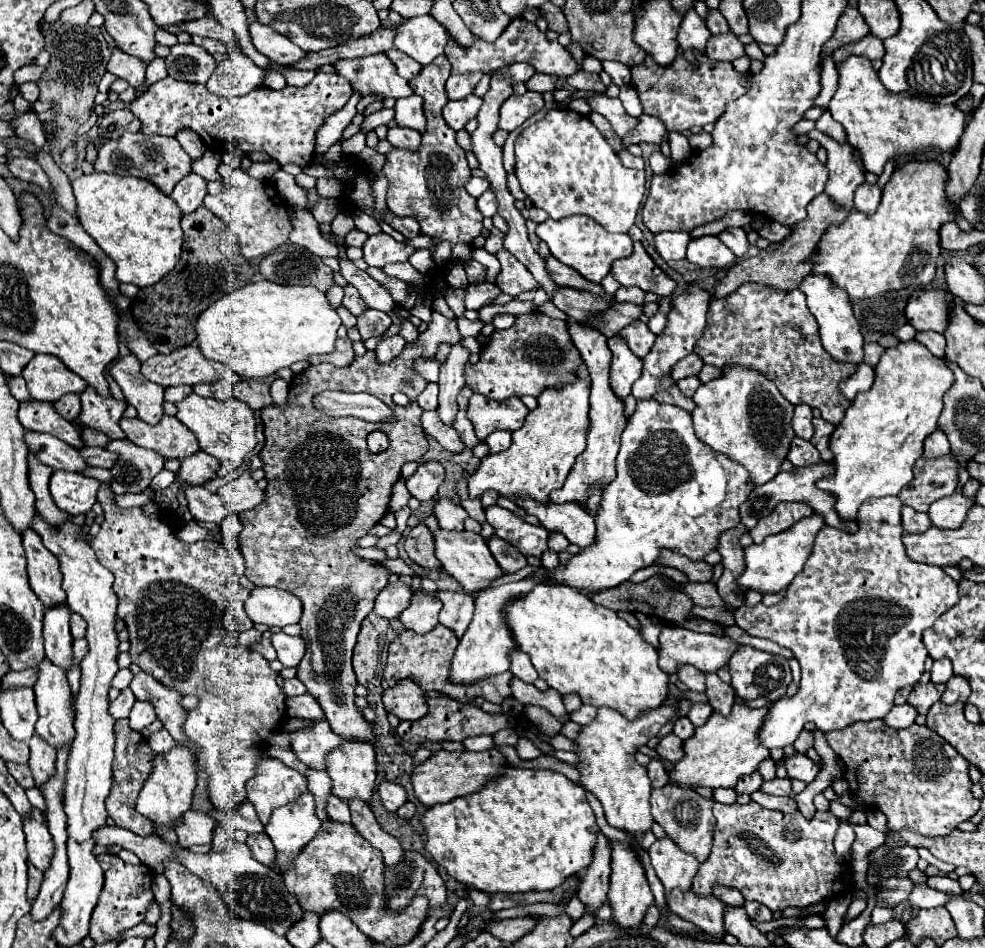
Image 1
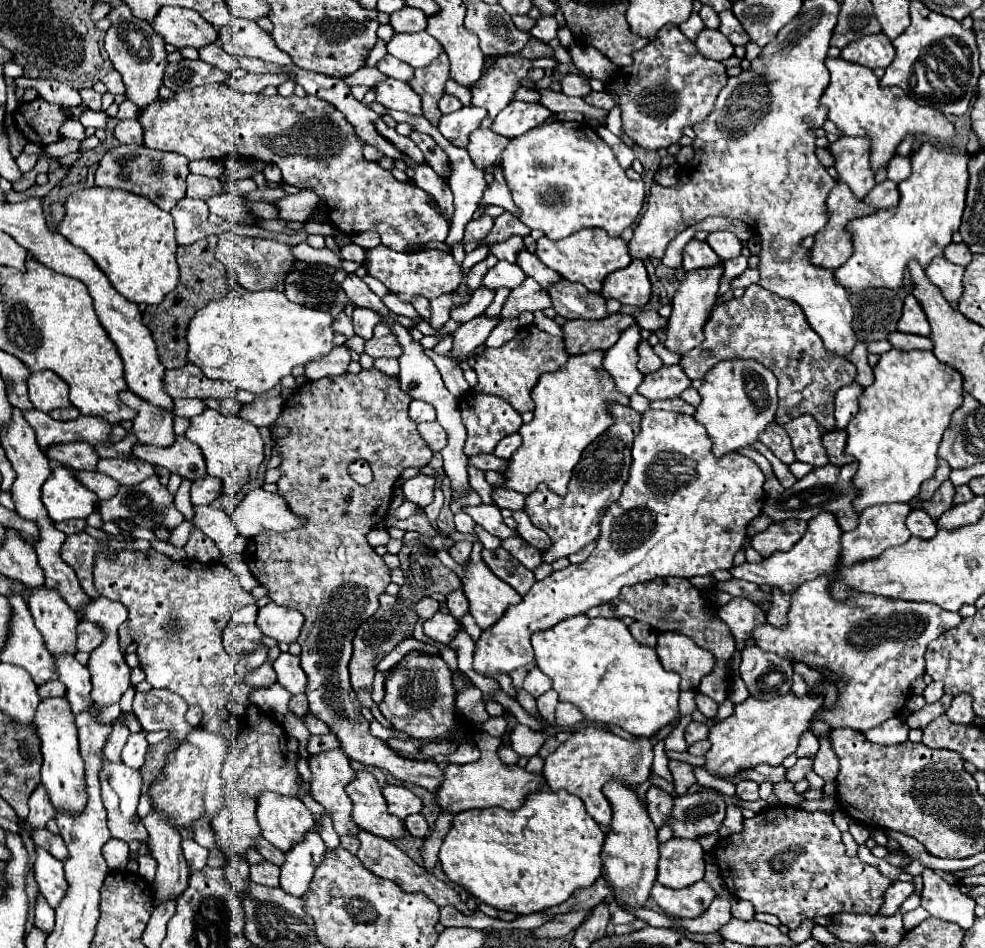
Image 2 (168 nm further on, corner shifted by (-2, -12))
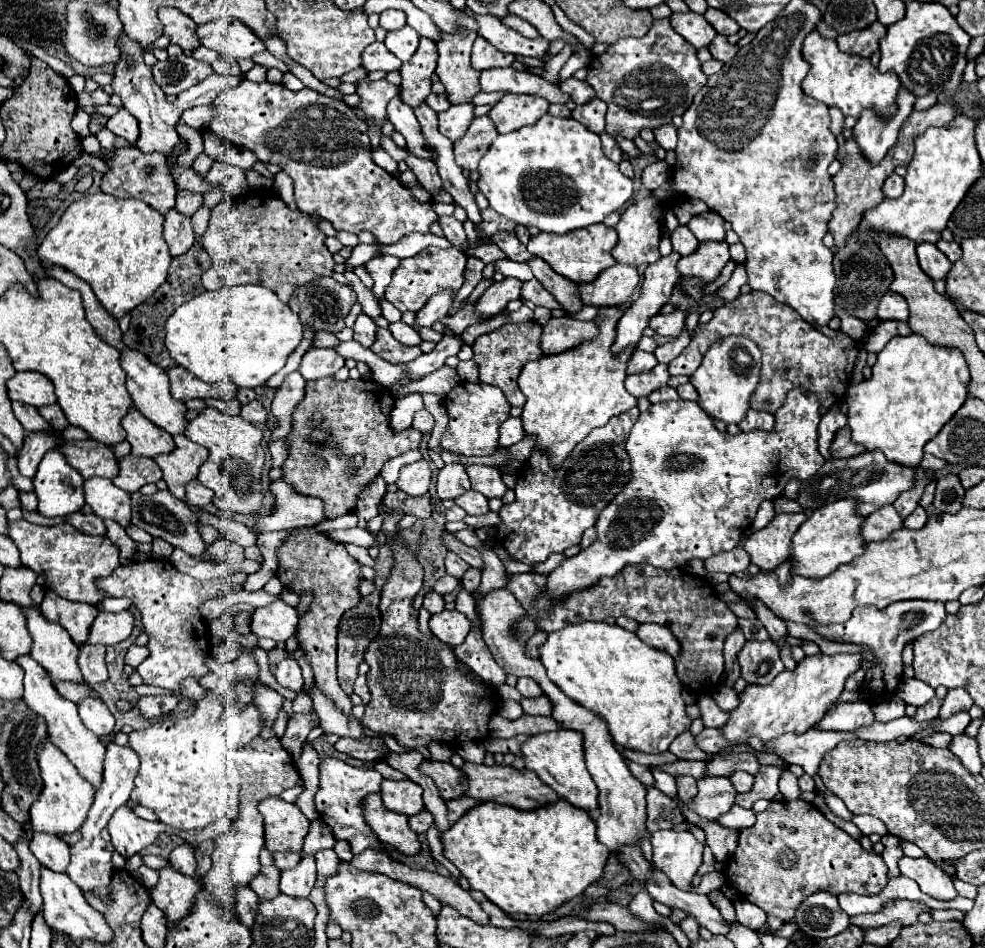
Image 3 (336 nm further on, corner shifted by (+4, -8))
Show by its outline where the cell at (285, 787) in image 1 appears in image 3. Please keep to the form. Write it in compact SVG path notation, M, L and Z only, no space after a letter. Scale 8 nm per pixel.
M267 796L259 802L259 812L265 820L265 848L269 852L301 852L309 820L295 804Z

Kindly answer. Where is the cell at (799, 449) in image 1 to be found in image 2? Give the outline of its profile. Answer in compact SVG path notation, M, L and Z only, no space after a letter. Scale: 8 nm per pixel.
M779 424L767 426L765 428L765 434L761 434L759 442L763 442L783 464L795 462L791 440L789 440L789 436L787 436L787 432L785 432L783 426L779 426Z

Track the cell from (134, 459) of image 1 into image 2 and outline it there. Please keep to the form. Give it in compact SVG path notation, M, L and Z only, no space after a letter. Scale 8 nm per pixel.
M157 476L147 478L145 482L141 482L139 486L121 486L117 496L111 500L105 500L99 504L99 512L103 522L117 522L117 520L131 520L135 526L143 526L149 530L157 530L157 528L167 528L169 532L173 528L177 528L185 518L183 514L179 514L179 510L175 508L169 490L159 482Z

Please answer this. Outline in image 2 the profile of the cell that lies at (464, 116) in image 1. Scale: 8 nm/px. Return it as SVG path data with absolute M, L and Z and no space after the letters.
M463 106L457 112L441 116L439 130L453 146L465 148L469 144L469 134L481 126L481 120L485 116L487 110L481 110L477 106Z

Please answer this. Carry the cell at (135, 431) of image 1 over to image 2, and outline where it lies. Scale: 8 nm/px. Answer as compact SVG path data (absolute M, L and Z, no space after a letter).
M177 436L175 444L169 448L137 444L133 454L145 462L163 466L169 472L177 472L181 478L187 478L187 480L197 480L197 478L207 476L205 458L201 454L201 448L189 442L185 436Z

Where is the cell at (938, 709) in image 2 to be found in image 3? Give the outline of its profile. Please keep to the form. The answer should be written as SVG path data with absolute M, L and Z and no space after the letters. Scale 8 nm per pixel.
M937 688L935 692L937 694L931 698L931 702L927 702L927 704L917 708L917 714L913 716L915 722L927 722L927 720L933 720L933 718L939 716L939 708L941 708L941 702L943 702L943 696L945 696L943 692L947 692L947 690L945 688Z

